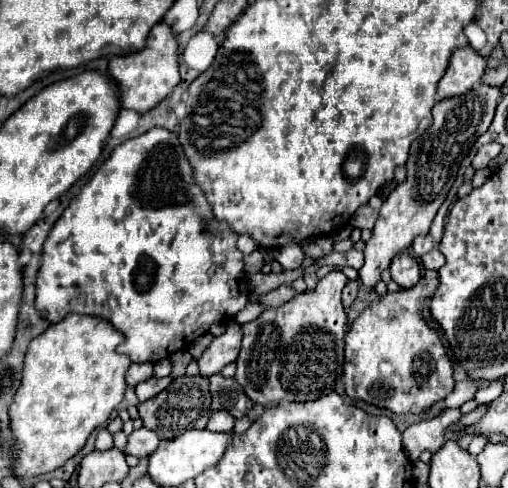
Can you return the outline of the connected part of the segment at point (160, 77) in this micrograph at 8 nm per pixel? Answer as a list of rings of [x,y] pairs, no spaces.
[[[157,23],[149,31],[147,43],[141,51],[125,55],[125,57],[111,57],[109,59],[109,79],[119,89],[121,109],[131,109],[137,113],[147,113],[149,109],[153,109],[181,81],[179,65],[177,65],[177,39],[175,39],[173,29],[165,23]]]

